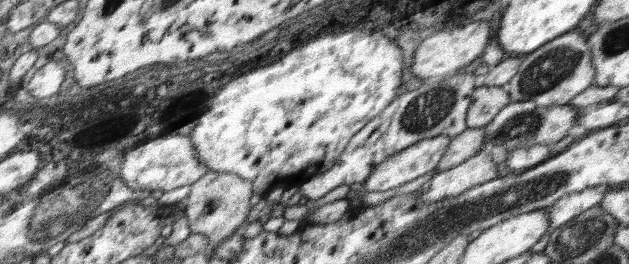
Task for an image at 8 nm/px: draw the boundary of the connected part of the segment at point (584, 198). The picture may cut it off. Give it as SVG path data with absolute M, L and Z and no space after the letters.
M597 185L595 189L587 188L581 192L570 193L567 197L563 197L548 209L551 214L551 229L557 229L563 224L577 218L577 215L598 206L605 197L605 192L613 189L612 185Z

